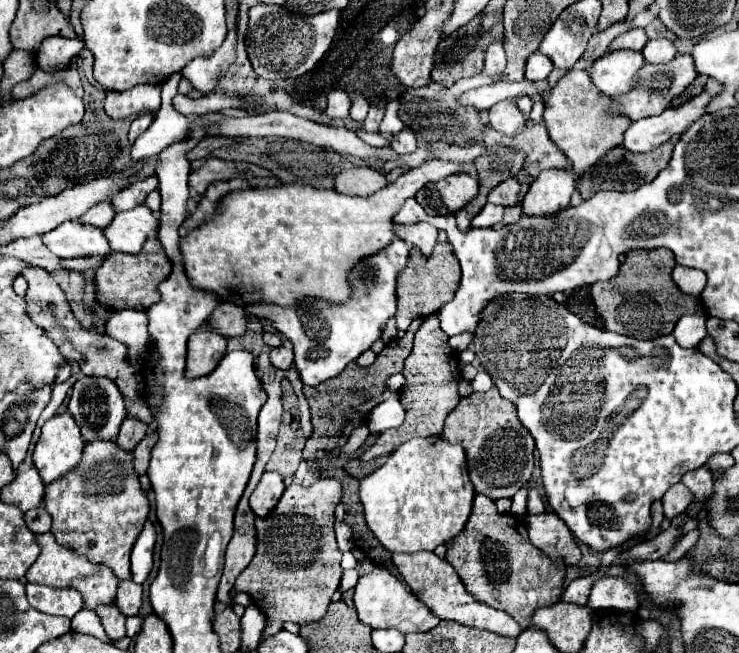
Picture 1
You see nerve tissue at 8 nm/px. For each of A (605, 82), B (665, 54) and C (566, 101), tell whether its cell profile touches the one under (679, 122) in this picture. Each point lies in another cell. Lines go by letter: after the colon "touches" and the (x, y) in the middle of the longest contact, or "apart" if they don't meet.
A: apart
B: apart
C: touches (624, 132)

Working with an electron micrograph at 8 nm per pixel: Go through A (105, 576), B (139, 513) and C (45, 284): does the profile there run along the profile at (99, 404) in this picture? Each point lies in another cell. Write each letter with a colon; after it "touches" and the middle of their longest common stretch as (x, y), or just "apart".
A: apart
B: touches (101, 439)
C: touches (110, 379)

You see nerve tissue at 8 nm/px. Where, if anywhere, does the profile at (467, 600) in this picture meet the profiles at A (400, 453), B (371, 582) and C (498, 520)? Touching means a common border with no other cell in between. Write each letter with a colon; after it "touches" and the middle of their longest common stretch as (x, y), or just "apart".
A: touches (413, 552)
B: touches (421, 600)
C: touches (478, 600)

